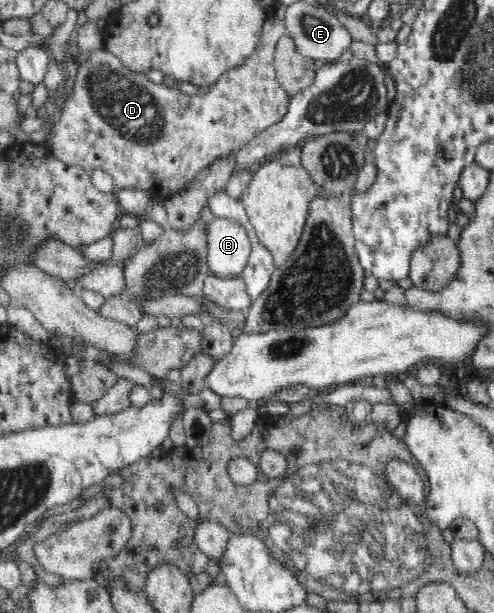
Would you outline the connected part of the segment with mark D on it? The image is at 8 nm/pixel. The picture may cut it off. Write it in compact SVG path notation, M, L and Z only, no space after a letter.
M270 17L264 23L260 46L241 66L229 68L218 82L204 94L178 94L173 88L164 84L154 84L144 73L132 73L122 62L114 60L112 54L104 47L92 54L94 62L84 62L74 78L72 94L66 100L60 118L55 118L56 126L52 127L48 148L58 160L78 164L87 171L104 170L114 179L114 190L139 189L152 190L158 176L172 178L174 189L171 195L181 193L190 187L196 175L206 170L216 161L227 161L234 157L256 135L280 124L282 118L290 112L292 98L278 83L275 70L276 44L287 34L284 19Z

